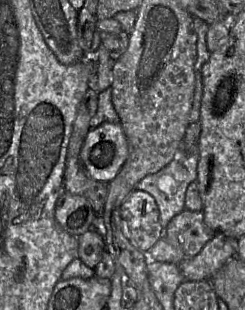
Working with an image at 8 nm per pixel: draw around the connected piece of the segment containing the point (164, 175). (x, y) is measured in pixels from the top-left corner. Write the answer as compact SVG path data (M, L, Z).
M181 148L168 165L144 177L136 185L136 190L146 191L156 200L164 228L173 217L185 210L186 191L197 180L198 162L198 150L184 151Z

